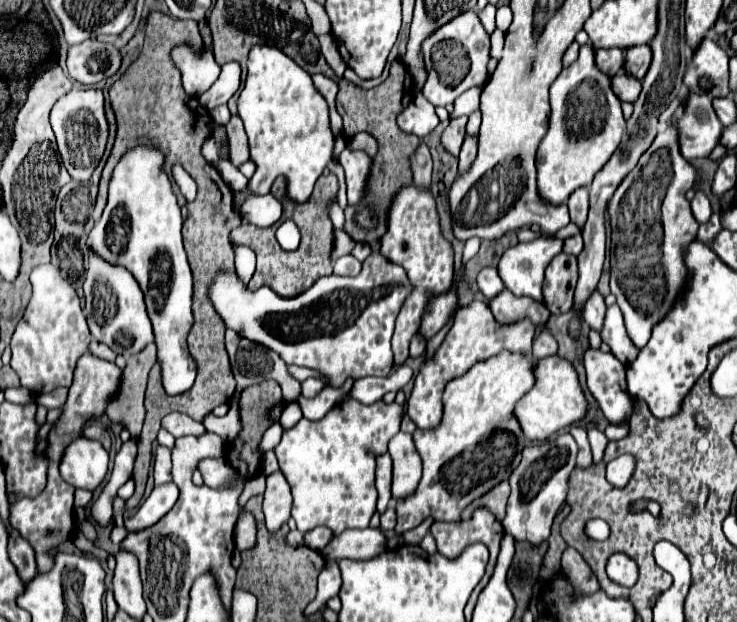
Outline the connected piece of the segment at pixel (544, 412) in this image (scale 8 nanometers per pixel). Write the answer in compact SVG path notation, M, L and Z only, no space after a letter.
M554 354L536 362L536 384L516 404L516 418L528 440L548 440L558 430L580 422L588 412L588 400L582 392L576 368L562 356Z

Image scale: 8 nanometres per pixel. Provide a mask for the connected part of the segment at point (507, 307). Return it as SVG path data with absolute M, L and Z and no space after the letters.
M504 290L492 298L492 314L496 322L502 324L512 324L520 318L530 318L534 324L540 324L550 316L544 304L536 302L534 298L516 298L510 290Z

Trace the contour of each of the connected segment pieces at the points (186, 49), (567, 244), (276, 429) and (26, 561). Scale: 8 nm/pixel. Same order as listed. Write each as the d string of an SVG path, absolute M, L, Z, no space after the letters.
M178 46L174 48L172 58L176 66L180 66L182 84L188 94L206 92L220 76L220 66L216 64L214 56L208 50L196 54L190 46Z
M576 234L576 236L564 240L564 254L578 256L578 252L580 252L582 248L584 248L584 244L582 244L582 236L580 236L580 234Z
M276 422L276 424L272 424L272 426L264 432L264 438L262 438L262 442L260 442L260 446L264 448L264 452L272 450L272 448L280 442L280 436L282 436L282 426Z
M8 524L8 532L10 532L10 548L8 548L10 560L18 568L20 578L24 578L24 582L30 582L38 574L36 562L34 562L34 552L32 552L30 544L26 540L22 540L14 528L10 528L10 524Z

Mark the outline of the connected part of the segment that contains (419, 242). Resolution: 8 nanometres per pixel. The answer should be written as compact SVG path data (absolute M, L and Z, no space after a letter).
M408 184L408 186L400 188L390 202L386 224L388 224L388 230L380 238L380 252L386 258L390 258L392 262L400 264L406 270L410 282L416 286L414 294L408 296L408 300L404 302L402 310L398 314L396 330L394 330L394 338L392 338L394 362L396 362L396 366L400 366L408 358L410 340L418 332L418 322L426 308L428 294L440 294L440 292L448 290L448 286L452 286L452 282L454 282L454 278L452 278L454 276L454 250L452 250L452 244L442 236L436 200L428 188L422 188L416 184Z

